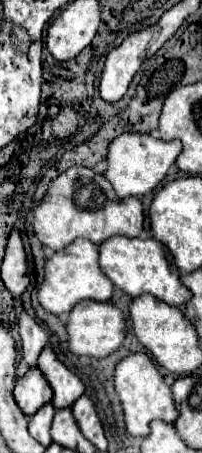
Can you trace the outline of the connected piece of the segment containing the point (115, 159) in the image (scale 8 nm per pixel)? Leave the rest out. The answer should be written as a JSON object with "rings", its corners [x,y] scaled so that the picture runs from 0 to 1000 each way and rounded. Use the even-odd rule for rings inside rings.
{"rings":[[[609,294],[559,307],[530,342],[530,400],[559,408],[589,439],[619,435],[708,435],[718,426],[757,422],[827,386],[837,369],[866,360],[866,351],[896,338],[896,311],[797,311],[748,298],[698,294]]]}

